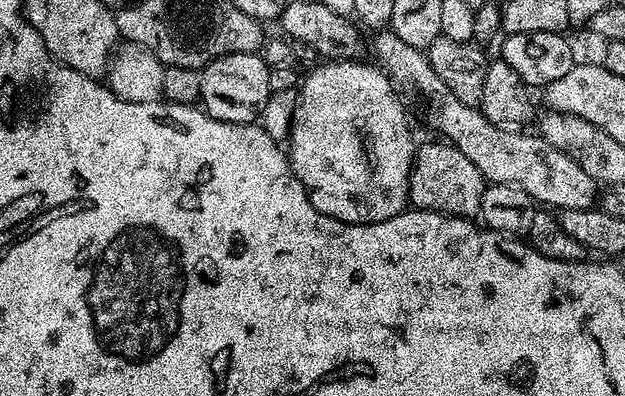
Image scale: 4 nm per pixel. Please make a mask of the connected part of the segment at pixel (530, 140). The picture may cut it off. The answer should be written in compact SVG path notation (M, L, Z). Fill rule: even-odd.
M386 27L374 32L372 37L371 53L373 49L377 56L376 64L398 90L410 89L413 93L422 93L425 96L425 101L429 104L425 117L429 120L430 127L438 129L442 133L438 134L448 144L463 151L463 155L467 155L467 159L471 159L471 163L479 167L486 182L511 182L512 185L521 186L539 205L557 211L581 210L594 206L597 184L575 160L553 148L540 135L491 123L491 119L481 114L480 108L465 105L455 99L447 83L443 83L443 79L439 79L439 75L435 75L435 71L429 66L428 56L422 50L411 47L411 43L403 43L403 39L399 39L392 28Z

